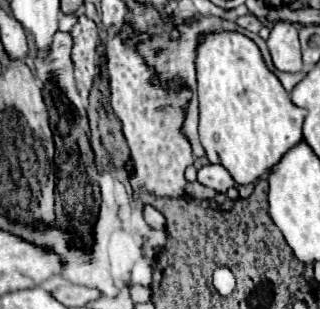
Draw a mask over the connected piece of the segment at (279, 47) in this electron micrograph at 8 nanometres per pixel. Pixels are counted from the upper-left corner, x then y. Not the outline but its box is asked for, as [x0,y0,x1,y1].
[267,21,301,71]

